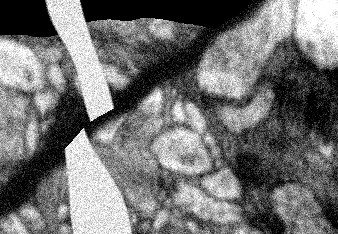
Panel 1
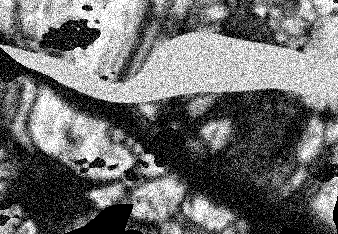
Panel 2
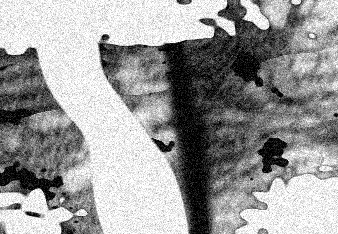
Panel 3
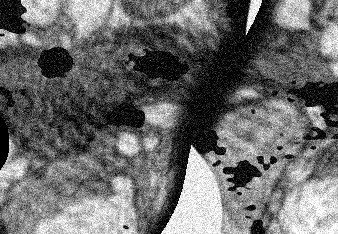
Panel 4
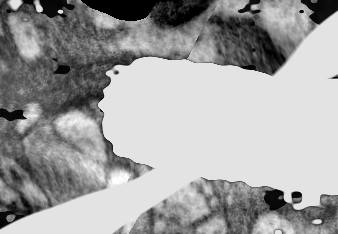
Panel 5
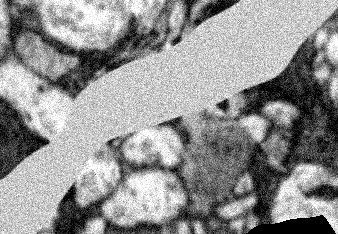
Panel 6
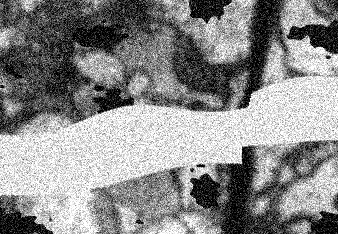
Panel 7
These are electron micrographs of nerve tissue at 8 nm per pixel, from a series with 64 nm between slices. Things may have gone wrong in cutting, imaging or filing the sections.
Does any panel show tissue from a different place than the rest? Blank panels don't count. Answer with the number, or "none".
none

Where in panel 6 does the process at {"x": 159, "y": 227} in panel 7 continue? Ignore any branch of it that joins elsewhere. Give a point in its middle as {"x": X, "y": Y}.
{"x": 243, "y": 206}

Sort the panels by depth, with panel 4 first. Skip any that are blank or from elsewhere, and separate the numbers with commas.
4, 3, 5, 1, 6, 2, 7

